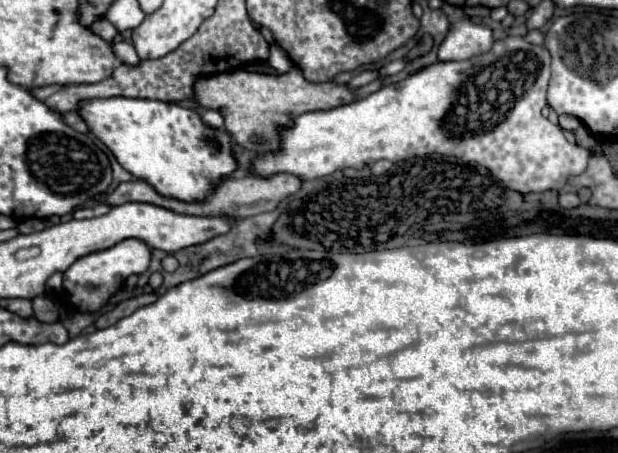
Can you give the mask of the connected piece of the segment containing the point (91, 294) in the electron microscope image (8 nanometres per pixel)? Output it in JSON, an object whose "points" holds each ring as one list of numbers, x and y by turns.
{"points":[[125,239,111,249,91,253,87,257,81,257,75,261,65,273,63,273,63,283,69,295,69,301,81,311,81,313,91,313,101,309,111,295,117,293,119,285,133,273,145,273,151,263,151,247,145,241,139,239]]}

